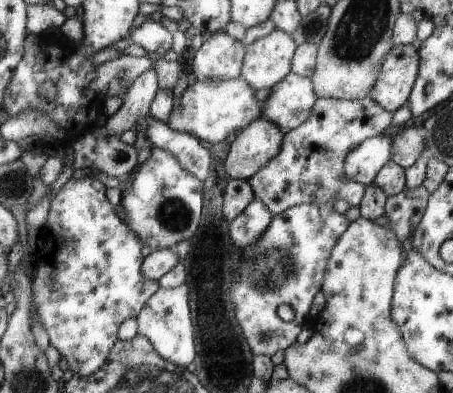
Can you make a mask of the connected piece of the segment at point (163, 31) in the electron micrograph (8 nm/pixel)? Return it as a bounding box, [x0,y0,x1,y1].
[130,18,173,57]

